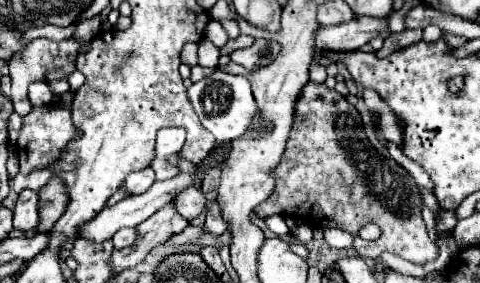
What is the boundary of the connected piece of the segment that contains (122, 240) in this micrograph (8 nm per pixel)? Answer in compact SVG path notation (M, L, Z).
M123 227L123 229L119 229L119 231L113 235L111 241L113 241L113 247L115 247L115 249L131 247L131 243L135 243L135 229Z

